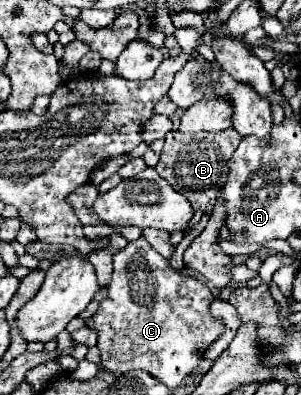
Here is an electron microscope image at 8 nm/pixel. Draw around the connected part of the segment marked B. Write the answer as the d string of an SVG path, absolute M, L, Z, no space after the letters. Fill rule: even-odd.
M235 129L221 131L217 135L213 133L181 133L181 131L169 131L165 135L165 147L157 163L157 173L169 181L169 185L185 195L193 209L199 209L203 213L213 211L215 199L219 189L225 185L225 179L229 175L229 159L233 151L237 149L241 141L241 135L237 135Z

